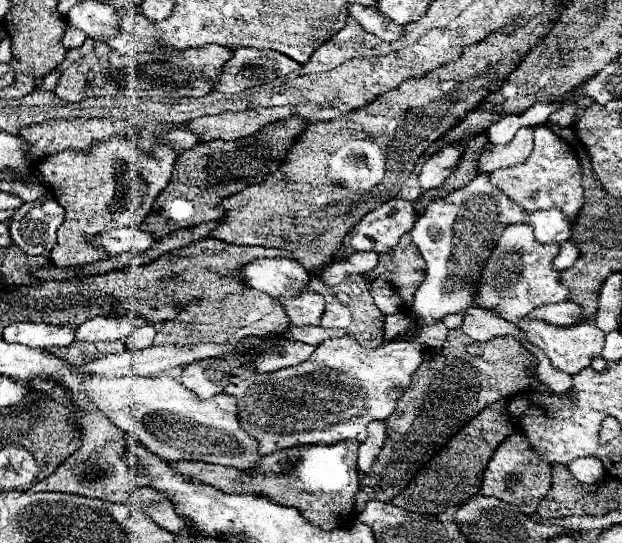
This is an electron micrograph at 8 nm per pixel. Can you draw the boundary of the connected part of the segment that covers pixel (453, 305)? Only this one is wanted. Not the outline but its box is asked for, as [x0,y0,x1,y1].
[410,174,574,326]

